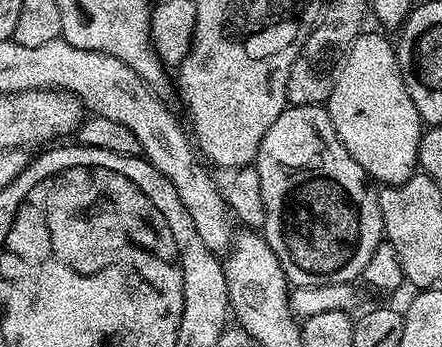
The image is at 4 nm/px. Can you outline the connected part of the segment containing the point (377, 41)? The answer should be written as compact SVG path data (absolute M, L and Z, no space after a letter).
M362 31L359 38L351 46L345 56L345 62L337 73L335 90L331 90L331 98L327 102L329 117L351 158L363 166L370 181L381 186L400 186L414 179L418 171L417 155L419 142L423 135L423 121L415 110L415 102L411 102L411 94L407 94L407 86L401 77L401 67L397 64L397 53L394 45L380 31Z

